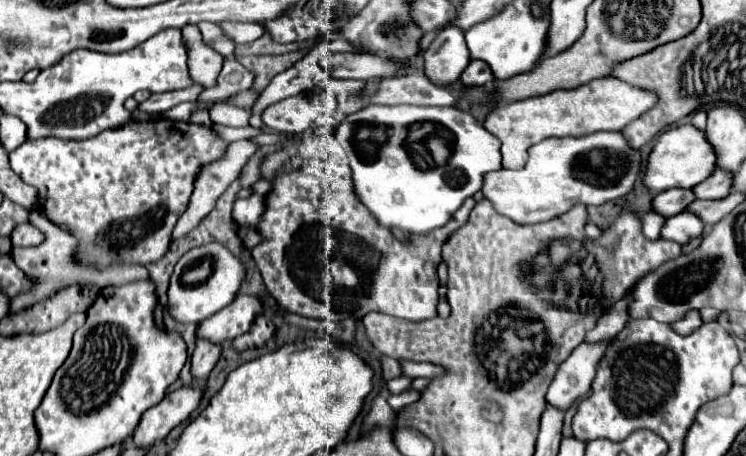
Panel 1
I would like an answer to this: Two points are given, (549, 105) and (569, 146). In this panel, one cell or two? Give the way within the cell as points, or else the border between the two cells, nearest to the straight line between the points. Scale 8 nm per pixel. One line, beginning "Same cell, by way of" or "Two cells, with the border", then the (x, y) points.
Two cells, with the border (503, 168), (518, 170), (524, 167), (527, 161), (528, 149), (541, 143), (544, 139), (571, 136), (583, 137), (597, 134), (598, 131), (623, 131)

